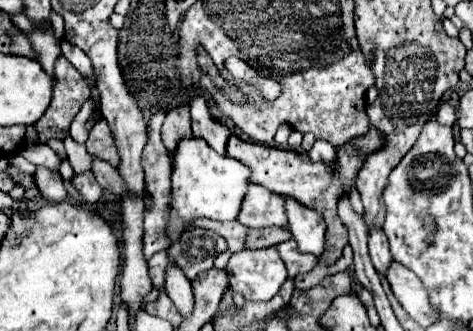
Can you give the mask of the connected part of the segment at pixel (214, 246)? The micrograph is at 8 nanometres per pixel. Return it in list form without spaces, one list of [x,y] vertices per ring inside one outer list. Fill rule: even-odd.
[[[189,228],[183,240],[171,246],[171,258],[181,266],[187,278],[195,278],[199,272],[213,268],[217,254],[225,250],[225,240],[207,228]]]

